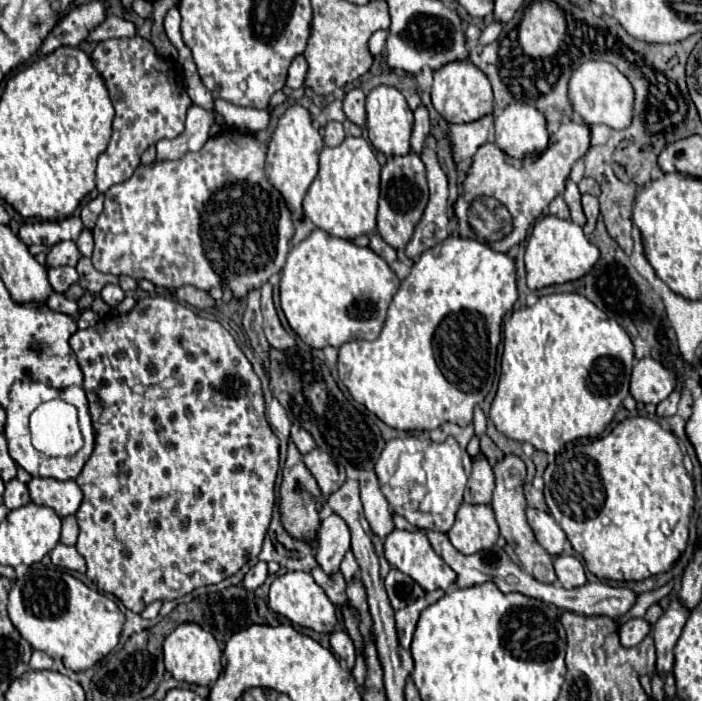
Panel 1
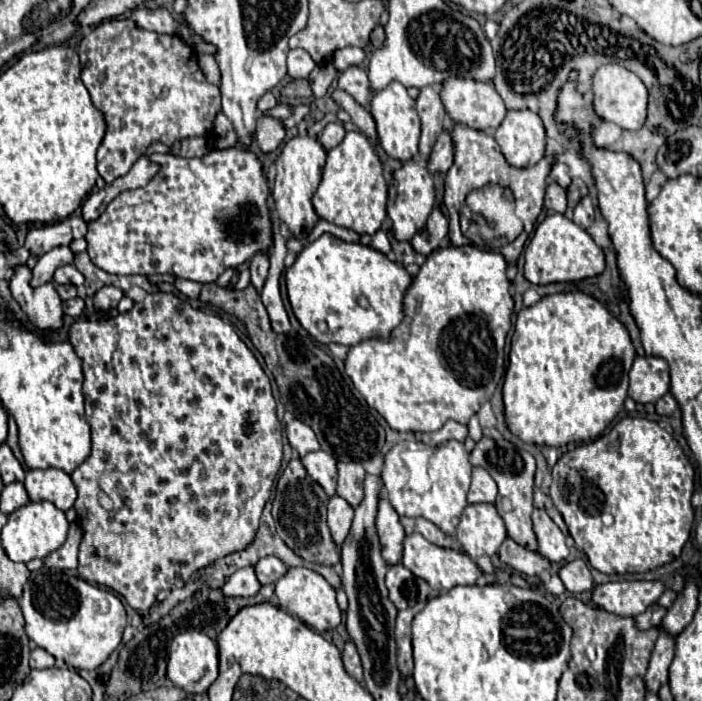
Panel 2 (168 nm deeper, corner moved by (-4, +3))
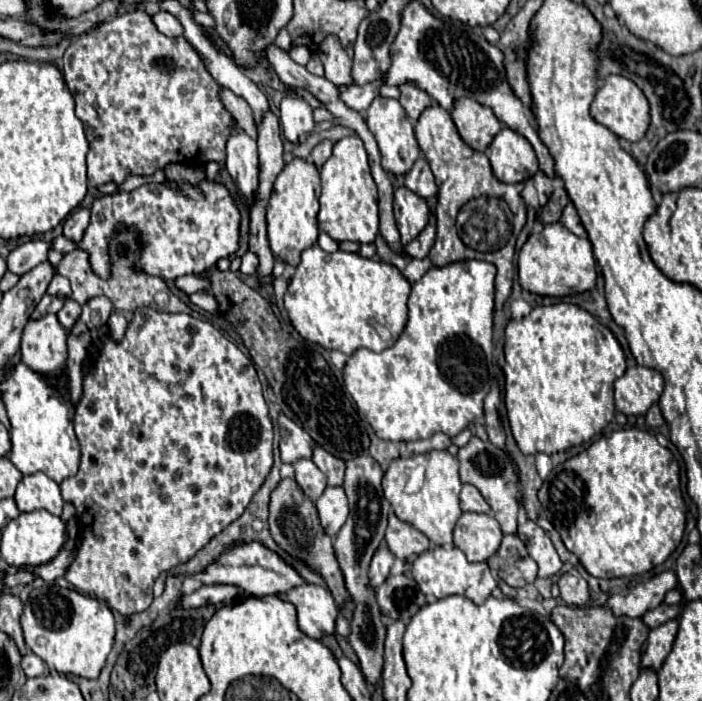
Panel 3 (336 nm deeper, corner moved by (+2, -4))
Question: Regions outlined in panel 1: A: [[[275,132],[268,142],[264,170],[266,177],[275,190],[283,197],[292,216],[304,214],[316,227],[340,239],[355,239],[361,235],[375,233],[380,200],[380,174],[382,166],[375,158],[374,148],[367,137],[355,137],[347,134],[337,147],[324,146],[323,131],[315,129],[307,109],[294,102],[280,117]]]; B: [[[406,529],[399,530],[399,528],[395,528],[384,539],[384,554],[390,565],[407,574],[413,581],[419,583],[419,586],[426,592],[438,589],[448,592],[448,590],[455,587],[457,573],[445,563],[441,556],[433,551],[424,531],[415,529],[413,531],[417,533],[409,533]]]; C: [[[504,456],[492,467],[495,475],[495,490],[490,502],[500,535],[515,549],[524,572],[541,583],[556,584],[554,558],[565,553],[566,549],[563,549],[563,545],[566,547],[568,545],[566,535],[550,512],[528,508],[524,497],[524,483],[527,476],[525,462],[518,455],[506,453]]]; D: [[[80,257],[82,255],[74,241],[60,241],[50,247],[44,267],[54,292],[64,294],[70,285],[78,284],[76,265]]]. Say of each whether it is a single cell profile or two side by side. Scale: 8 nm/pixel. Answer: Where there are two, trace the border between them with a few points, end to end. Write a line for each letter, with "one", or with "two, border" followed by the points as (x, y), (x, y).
A: two, border (324, 146), (318, 156), (316, 174), (303, 197), (303, 212)
B: one
C: two, border (528, 508), (525, 511), (525, 516), (533, 531), (534, 538), (553, 558)
D: two, border (75, 268), (64, 265), (53, 266), (47, 270)

